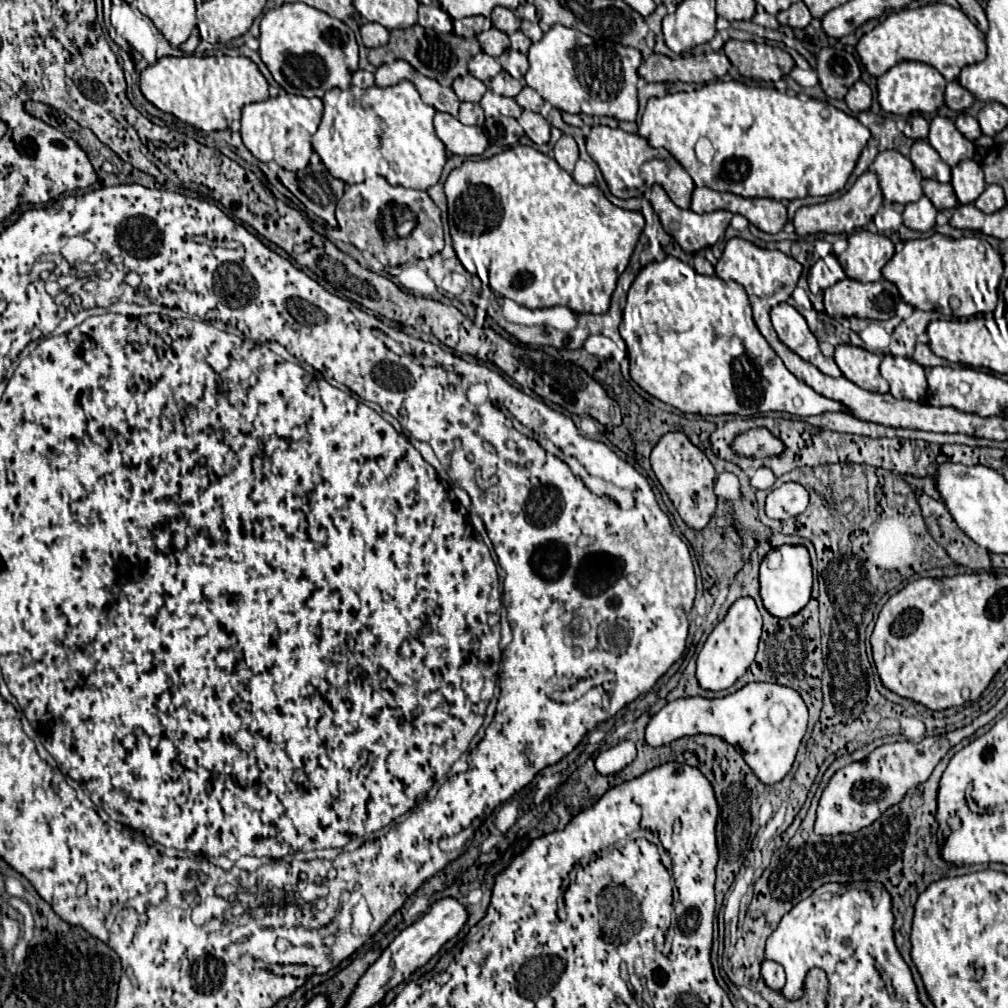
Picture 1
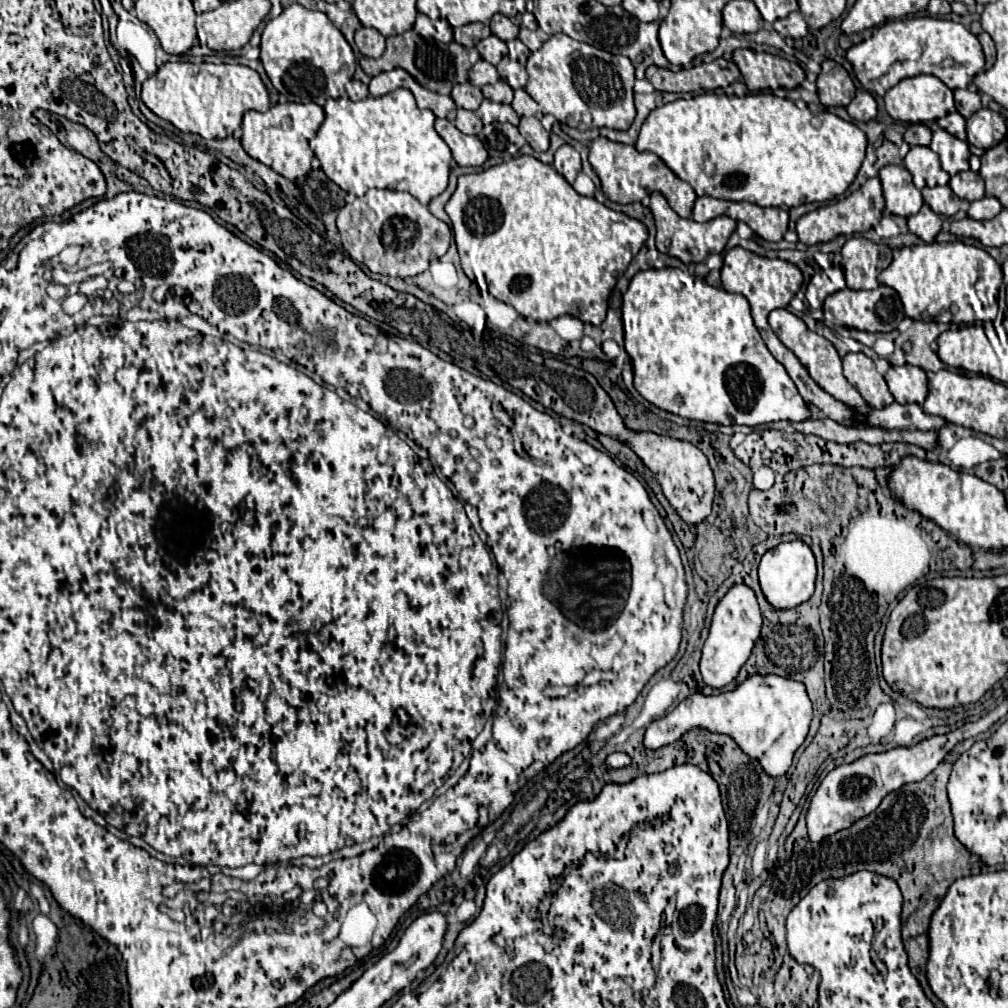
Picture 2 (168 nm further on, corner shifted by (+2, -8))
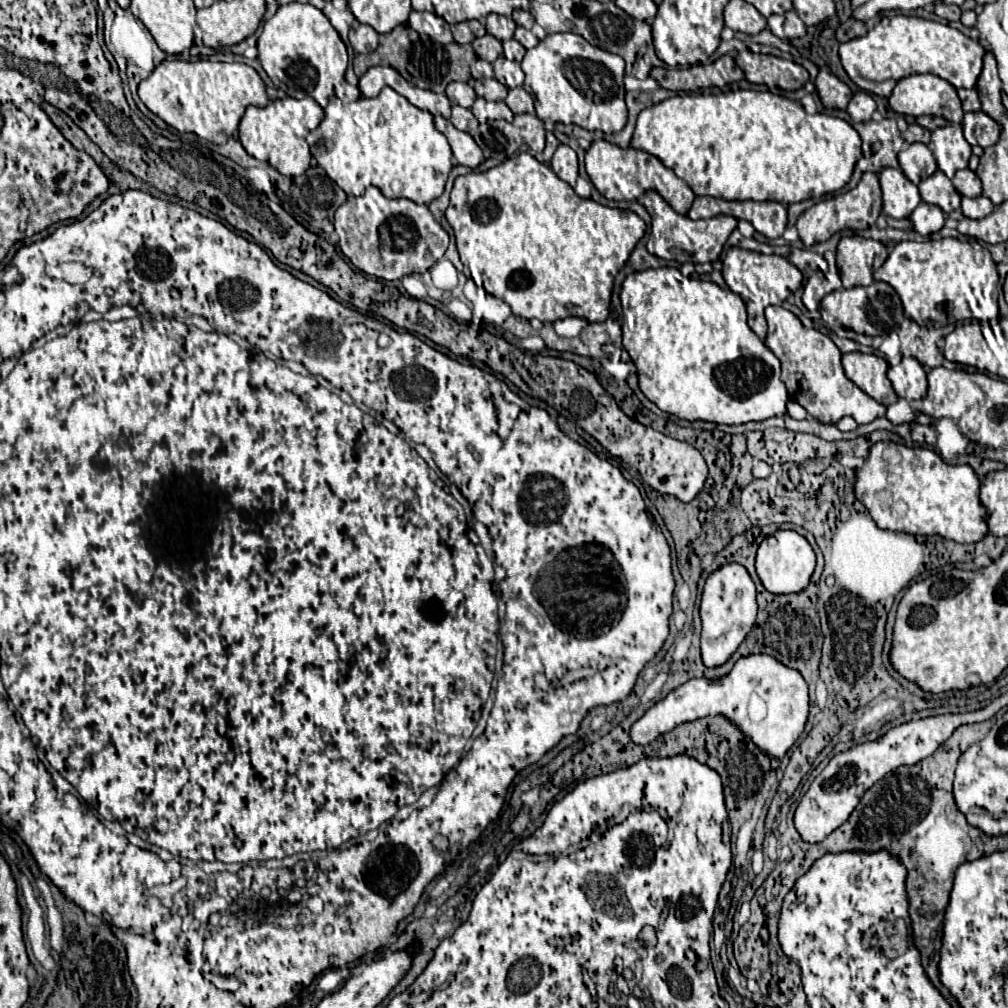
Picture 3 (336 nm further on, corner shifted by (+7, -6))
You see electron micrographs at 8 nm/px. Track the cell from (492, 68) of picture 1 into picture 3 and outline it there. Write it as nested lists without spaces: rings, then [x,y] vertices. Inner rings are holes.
[[[478,60],[476,64],[472,64],[472,78],[492,78],[492,64]]]

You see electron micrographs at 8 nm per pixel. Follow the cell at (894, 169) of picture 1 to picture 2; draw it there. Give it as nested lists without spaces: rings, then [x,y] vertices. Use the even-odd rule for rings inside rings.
[[[885,166],[879,172],[883,184],[885,208],[897,216],[913,216],[923,206],[921,192],[915,188],[913,178],[905,166]]]

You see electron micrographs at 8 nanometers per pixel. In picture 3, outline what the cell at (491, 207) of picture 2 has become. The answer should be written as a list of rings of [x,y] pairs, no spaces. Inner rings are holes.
[[[528,152],[508,158],[488,172],[458,176],[450,194],[446,218],[456,236],[465,276],[471,276],[473,281],[482,278],[484,290],[504,300],[514,316],[528,320],[538,318],[540,322],[554,322],[568,316],[604,322],[610,314],[614,276],[646,232],[646,224],[638,214],[580,198],[550,166],[538,162]]]

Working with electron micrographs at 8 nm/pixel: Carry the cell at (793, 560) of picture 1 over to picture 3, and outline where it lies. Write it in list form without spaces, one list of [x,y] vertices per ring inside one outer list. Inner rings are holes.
[[[776,530],[774,534],[766,536],[756,556],[756,572],[766,590],[772,594],[792,594],[804,590],[810,582],[814,566],[816,566],[816,554],[812,546],[804,536],[800,536],[794,530]]]

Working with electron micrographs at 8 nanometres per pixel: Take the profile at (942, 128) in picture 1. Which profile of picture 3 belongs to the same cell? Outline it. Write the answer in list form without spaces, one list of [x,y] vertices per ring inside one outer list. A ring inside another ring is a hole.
[[[948,124],[944,128],[936,128],[932,132],[932,140],[928,144],[932,150],[938,170],[942,170],[948,178],[954,176],[956,170],[968,168],[968,160],[972,156],[972,146],[966,142],[962,128]]]

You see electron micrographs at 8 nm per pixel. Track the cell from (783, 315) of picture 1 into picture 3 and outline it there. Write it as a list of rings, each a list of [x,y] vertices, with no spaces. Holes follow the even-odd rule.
[[[782,306],[766,308],[768,334],[764,344],[776,354],[782,364],[782,382],[788,388],[792,400],[796,400],[812,418],[822,424],[836,424],[844,416],[852,416],[858,424],[868,424],[886,414],[886,406],[878,404],[852,380],[846,378],[840,364],[838,346],[822,332],[804,328],[802,322]]]

